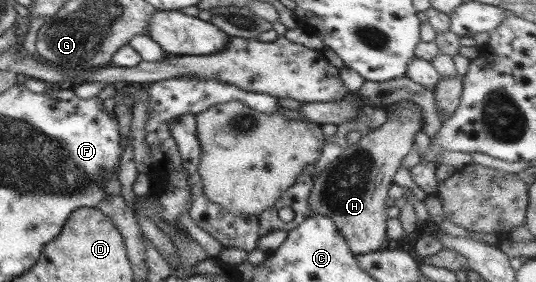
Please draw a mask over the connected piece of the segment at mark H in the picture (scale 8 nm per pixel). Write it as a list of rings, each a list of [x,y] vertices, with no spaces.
[[[401,102],[386,122],[369,133],[363,133],[357,142],[349,143],[343,148],[342,155],[331,160],[314,178],[308,196],[311,213],[323,215],[333,222],[353,254],[363,255],[385,246],[387,190],[392,184],[392,176],[401,167],[402,159],[413,149],[413,136],[421,127],[419,106]]]

